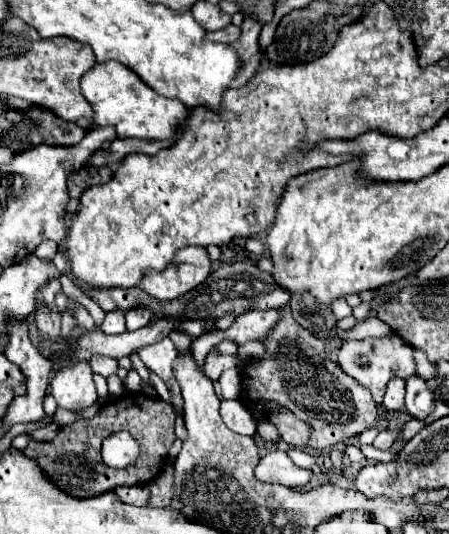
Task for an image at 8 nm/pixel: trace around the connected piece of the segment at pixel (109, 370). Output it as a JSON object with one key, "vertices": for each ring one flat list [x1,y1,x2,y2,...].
{"vertices":[[97,356,97,360,93,360,91,362,91,368,93,368,93,372,95,374,101,374,101,376,111,376,111,374,117,374,117,370,119,370,119,364,117,364,117,360,113,360,113,358,105,358,105,356]]}

